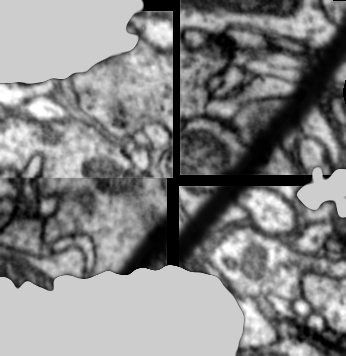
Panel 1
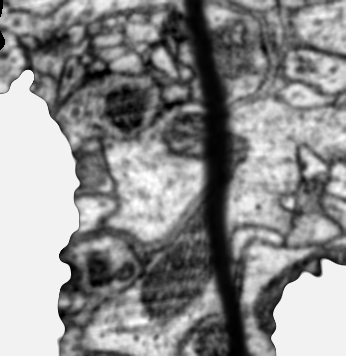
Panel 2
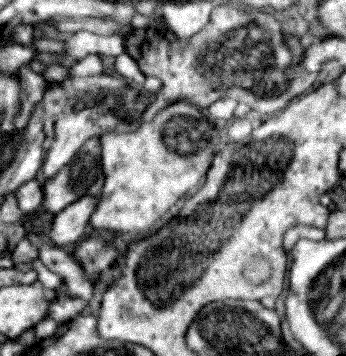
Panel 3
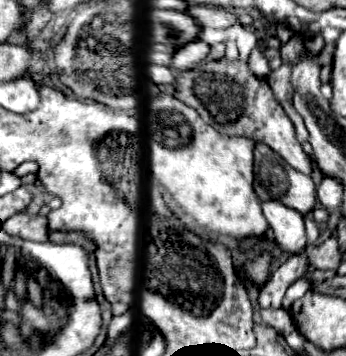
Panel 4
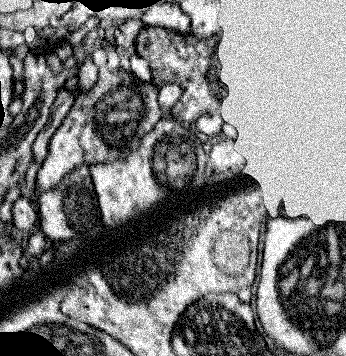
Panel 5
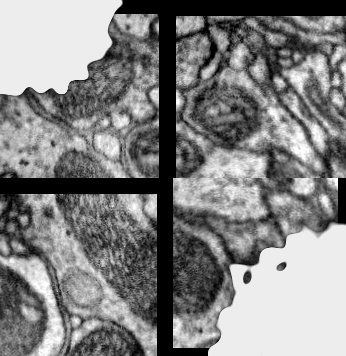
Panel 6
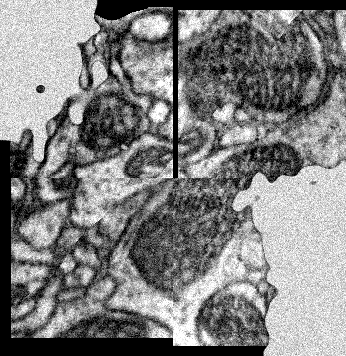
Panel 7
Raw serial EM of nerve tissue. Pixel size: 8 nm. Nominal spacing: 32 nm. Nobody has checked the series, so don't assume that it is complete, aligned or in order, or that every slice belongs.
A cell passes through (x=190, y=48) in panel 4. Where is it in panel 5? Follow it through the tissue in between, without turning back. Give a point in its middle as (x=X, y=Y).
(x=140, y=69)

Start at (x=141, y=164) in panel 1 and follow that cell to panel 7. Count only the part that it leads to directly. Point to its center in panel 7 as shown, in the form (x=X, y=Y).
(x=238, y=135)

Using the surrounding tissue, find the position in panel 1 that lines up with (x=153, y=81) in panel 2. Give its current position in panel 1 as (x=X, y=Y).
(x=240, y=98)

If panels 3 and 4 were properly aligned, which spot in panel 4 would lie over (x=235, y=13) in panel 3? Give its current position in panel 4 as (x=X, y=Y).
(x=116, y=3)

